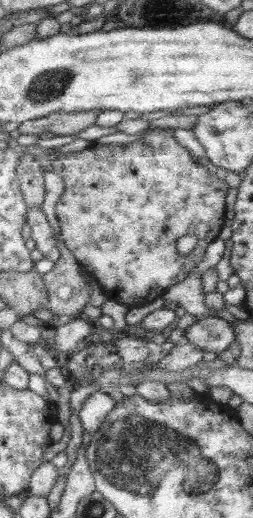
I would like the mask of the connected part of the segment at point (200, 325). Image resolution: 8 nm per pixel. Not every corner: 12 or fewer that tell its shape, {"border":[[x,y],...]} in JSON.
{"border":[[224,315],[204,317],[185,341],[219,356],[235,339]]}

